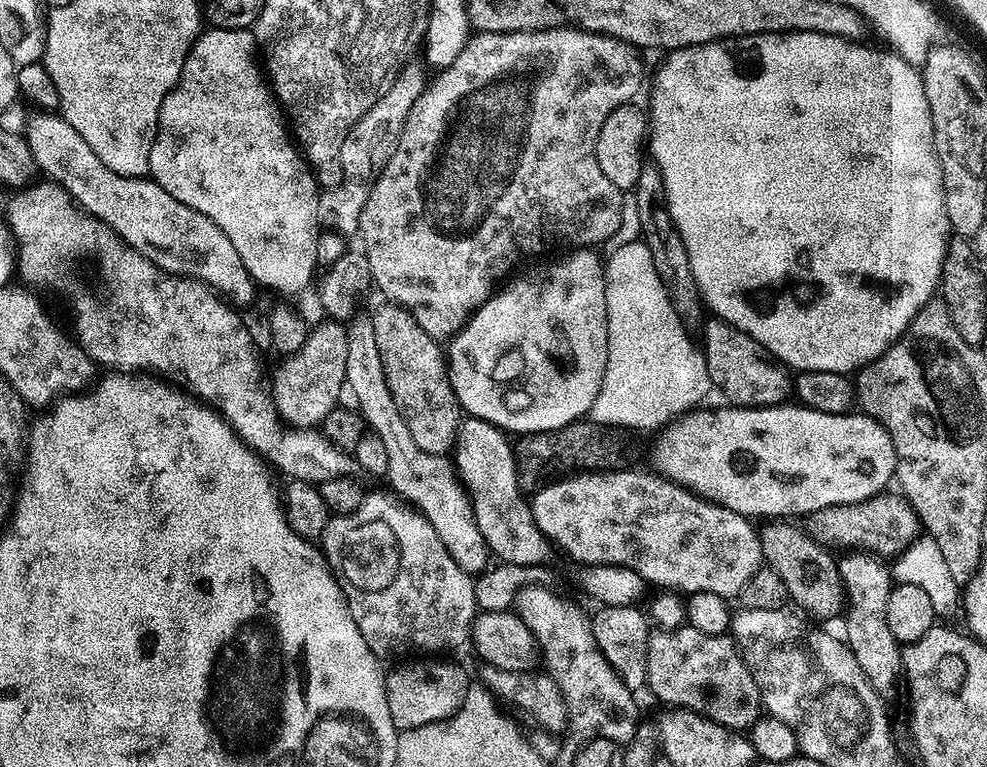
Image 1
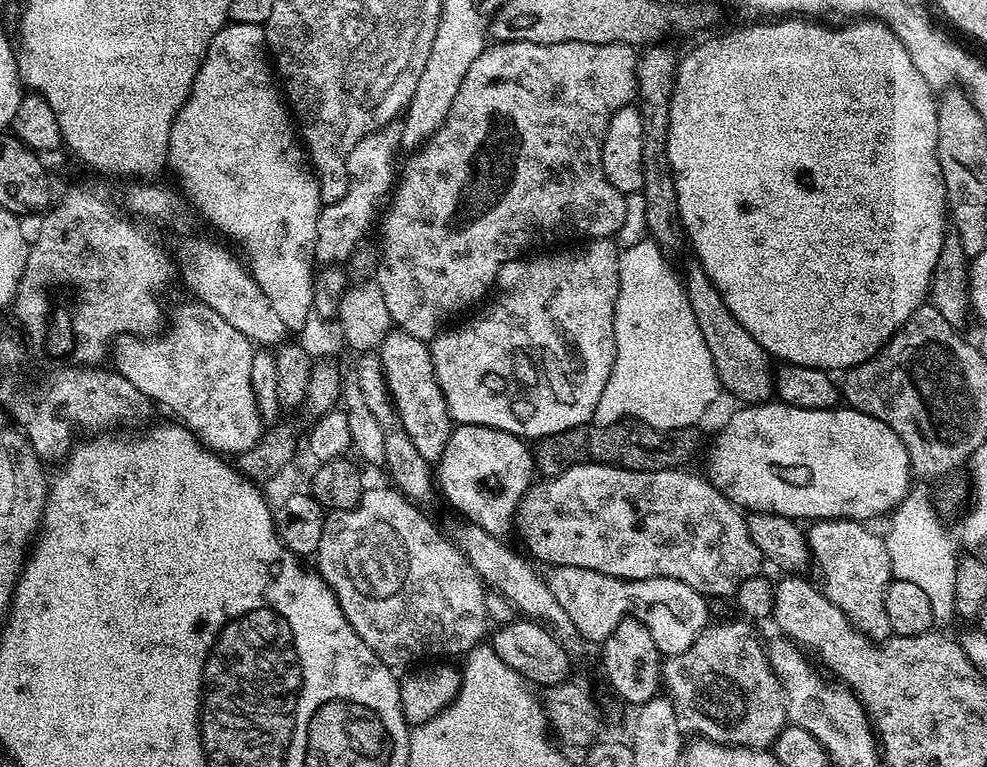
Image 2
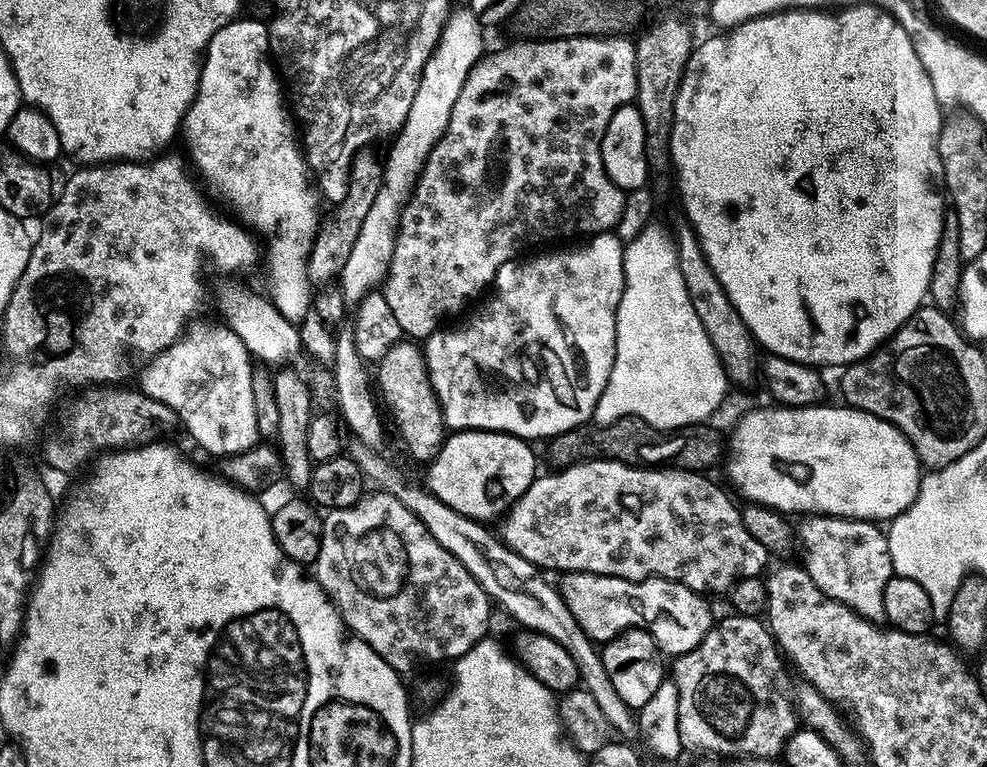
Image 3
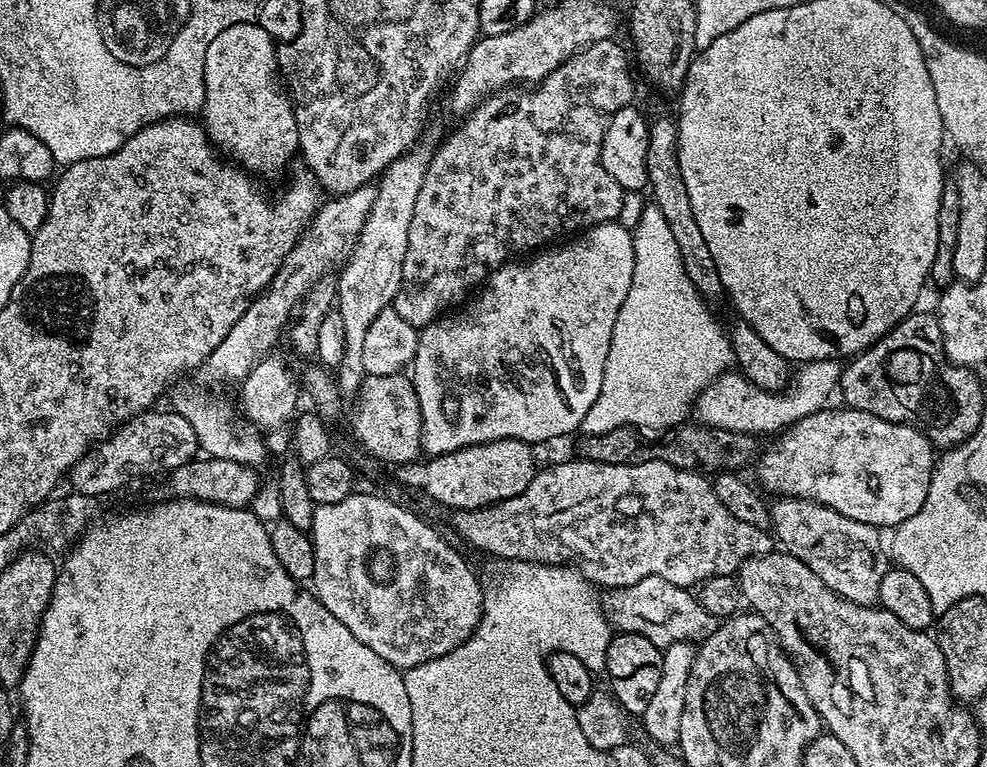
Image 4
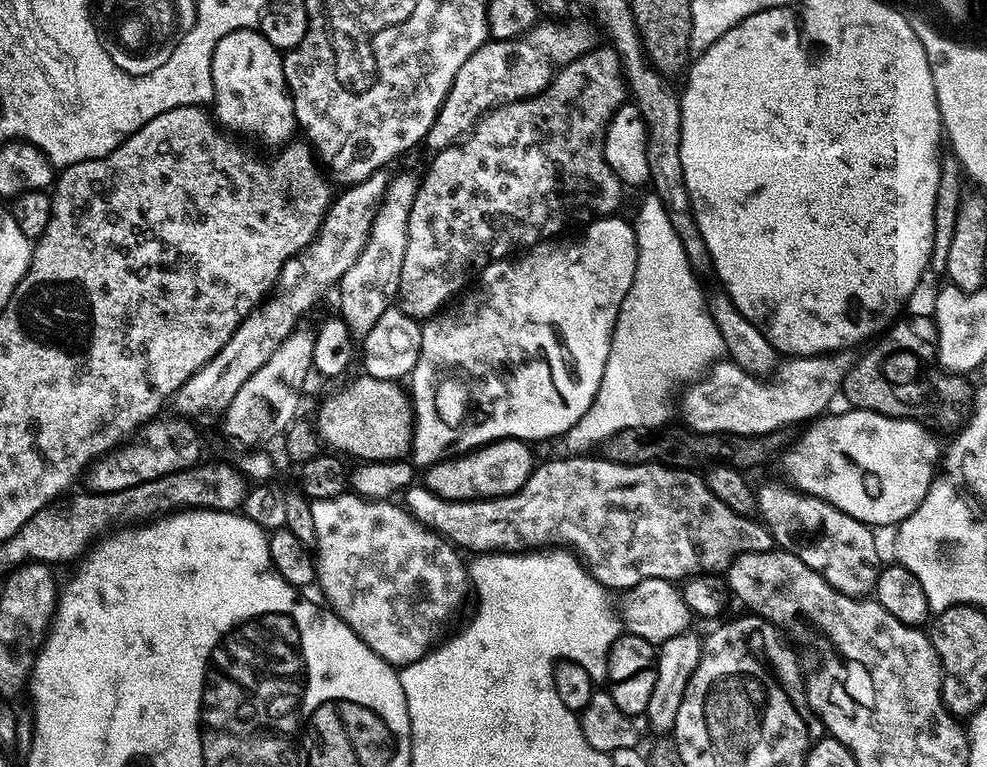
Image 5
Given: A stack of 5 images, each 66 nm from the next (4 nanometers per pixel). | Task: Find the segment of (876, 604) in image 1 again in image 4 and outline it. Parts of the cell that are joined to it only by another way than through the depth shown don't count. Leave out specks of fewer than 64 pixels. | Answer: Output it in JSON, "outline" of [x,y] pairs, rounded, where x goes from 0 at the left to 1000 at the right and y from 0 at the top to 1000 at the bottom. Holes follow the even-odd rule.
{"outline":[[[792,647],[783,653],[780,657],[780,683],[783,690],[786,687],[784,699],[789,713],[817,733],[843,772],[869,790],[884,791],[892,780],[890,764],[894,764],[896,747],[902,739],[901,726],[898,720],[896,726],[892,716],[893,695],[884,684],[857,675],[857,670],[849,670],[849,665],[824,652]]]}

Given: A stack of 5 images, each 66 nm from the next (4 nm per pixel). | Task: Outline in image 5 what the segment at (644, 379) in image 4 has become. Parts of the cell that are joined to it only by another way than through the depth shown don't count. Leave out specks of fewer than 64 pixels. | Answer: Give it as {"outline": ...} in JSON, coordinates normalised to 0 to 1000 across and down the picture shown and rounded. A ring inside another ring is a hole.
{"outline":[[[657,253],[644,276],[642,296],[646,326],[642,368],[638,368],[638,378],[624,416],[618,462],[614,467],[614,482],[610,488],[606,514],[602,514],[598,535],[594,535],[594,540],[590,540],[590,545],[586,545],[586,550],[582,550],[582,555],[578,555],[578,561],[565,571],[565,579],[571,588],[568,591],[572,596],[599,591],[603,579],[604,583],[611,580],[613,574],[630,561],[665,561],[676,554],[677,515],[681,505],[706,494],[735,463],[732,435],[727,435],[727,425],[723,425],[723,415],[719,415],[717,408],[714,377],[709,377],[705,366],[708,365],[706,356],[701,353],[695,326],[691,326],[691,310],[687,310],[687,300],[683,300],[683,289],[679,289],[679,279],[671,258]]]}

